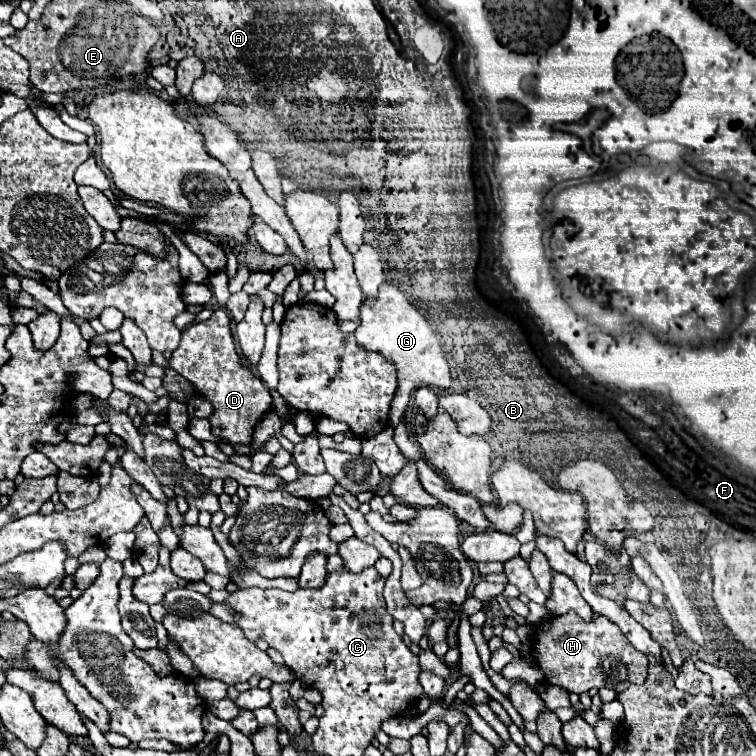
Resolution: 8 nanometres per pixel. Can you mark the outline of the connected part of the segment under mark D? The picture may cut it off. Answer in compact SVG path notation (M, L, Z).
M216 310L210 320L198 322L182 332L182 342L172 352L170 368L192 382L196 390L212 402L214 414L210 416L210 424L216 436L222 436L234 444L252 442L254 426L270 410L272 396L264 382L242 364L230 334L230 318L224 310Z

